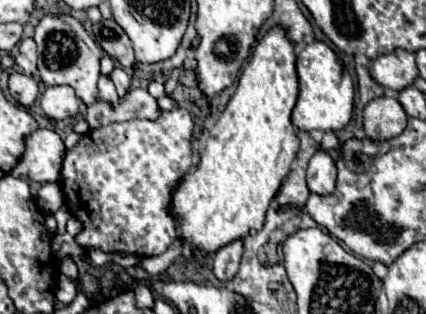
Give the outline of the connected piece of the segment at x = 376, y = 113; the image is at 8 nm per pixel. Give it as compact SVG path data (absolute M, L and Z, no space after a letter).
M379 96L365 106L363 128L371 140L381 142L399 136L405 130L405 126L407 126L407 114L397 98Z

